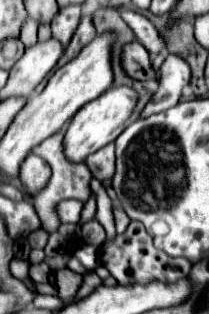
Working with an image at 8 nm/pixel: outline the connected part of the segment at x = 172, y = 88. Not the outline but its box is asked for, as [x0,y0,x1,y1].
[140,55,190,117]

